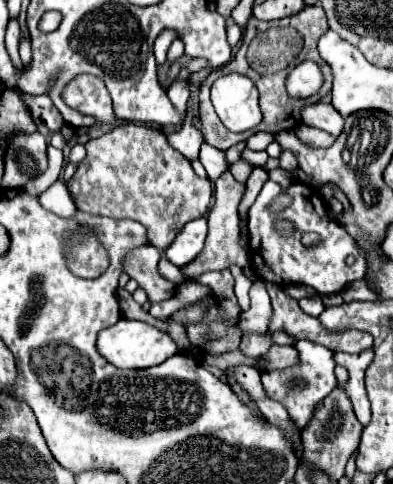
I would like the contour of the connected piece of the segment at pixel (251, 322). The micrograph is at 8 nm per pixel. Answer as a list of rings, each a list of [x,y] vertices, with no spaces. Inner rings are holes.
[[[258,280],[250,288],[250,302],[252,302],[250,310],[240,316],[240,330],[258,332],[258,334],[266,332],[270,326],[270,318],[272,318],[272,306],[270,306],[268,292]]]

